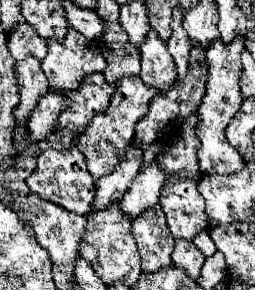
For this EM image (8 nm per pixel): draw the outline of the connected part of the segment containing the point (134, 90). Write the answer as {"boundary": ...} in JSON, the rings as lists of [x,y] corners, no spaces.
{"boundary":[[[138,75],[118,79],[116,89],[114,89],[114,97],[110,99],[108,109],[100,111],[84,127],[84,131],[74,137],[74,145],[84,153],[86,163],[88,163],[88,171],[92,177],[100,178],[110,174],[116,164],[122,161],[122,155],[126,155],[126,145],[134,137],[134,125],[138,123],[138,119],[142,119],[142,115],[146,115],[150,99],[156,93],[158,93],[158,89],[142,83],[142,79]]]}

